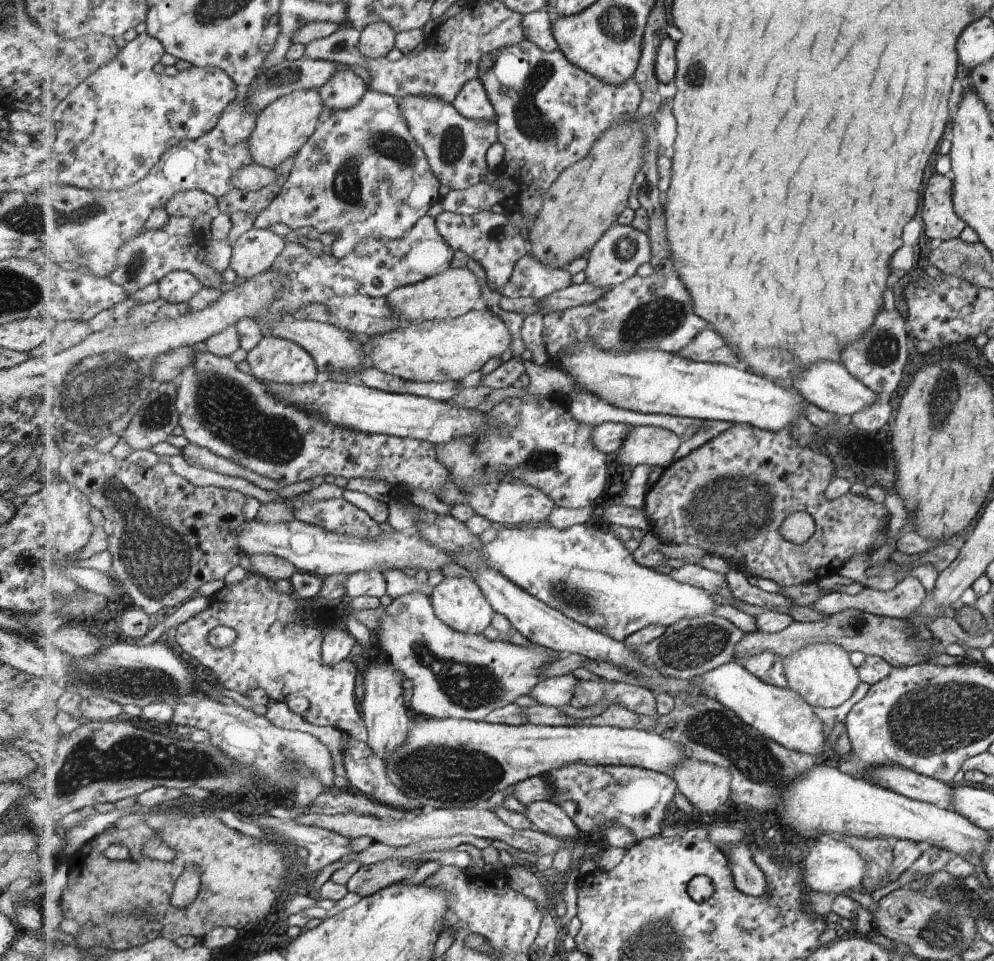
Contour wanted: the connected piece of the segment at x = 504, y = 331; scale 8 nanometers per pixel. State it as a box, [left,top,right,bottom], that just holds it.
[371,306,511,382]

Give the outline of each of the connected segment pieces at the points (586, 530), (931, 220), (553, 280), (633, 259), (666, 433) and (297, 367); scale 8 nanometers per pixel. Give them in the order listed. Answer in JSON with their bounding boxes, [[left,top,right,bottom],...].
[[481,523,719,642],[921,174,963,239],[499,254,573,302],[585,223,652,289],[613,426,682,469],[247,334,320,386]]

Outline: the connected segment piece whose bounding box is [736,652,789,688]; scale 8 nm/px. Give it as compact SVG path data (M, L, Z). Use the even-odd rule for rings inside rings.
M763 652L757 656L749 656L749 658L739 658L736 660L742 665L755 673L763 682L779 686L779 688L788 688L789 683L785 674L784 659L775 652Z

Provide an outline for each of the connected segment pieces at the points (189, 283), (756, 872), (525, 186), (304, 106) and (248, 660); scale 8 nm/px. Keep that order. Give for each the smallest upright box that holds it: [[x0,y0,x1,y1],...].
[[158,271,204,303],[718,842,767,896],[443,39,643,229],[250,89,325,170],[171,570,370,741]]

